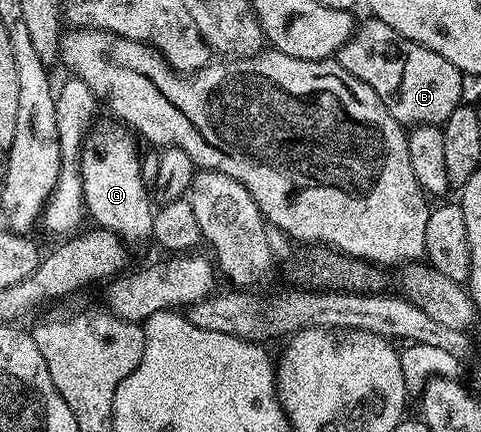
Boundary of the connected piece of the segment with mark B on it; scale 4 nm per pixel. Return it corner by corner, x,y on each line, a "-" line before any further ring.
372,16
366,18
366,22
362,26
360,23
354,29
353,36
335,55
336,62
343,68
347,68
347,72
351,72
351,76
359,76
359,80
363,80
363,84
369,85
375,91
375,96
379,96
379,100
383,100
387,112
391,112
393,119
402,126
406,128
420,125
440,127
447,120
447,116
451,116
451,112
455,112
455,108
462,105
461,81
463,81
463,75
461,70
455,68
455,64
451,64
451,60
443,60
443,56
439,56
439,52
431,52
431,48
423,48
419,44
407,40
407,36
395,32
395,28
391,28
391,24
383,24
383,20

